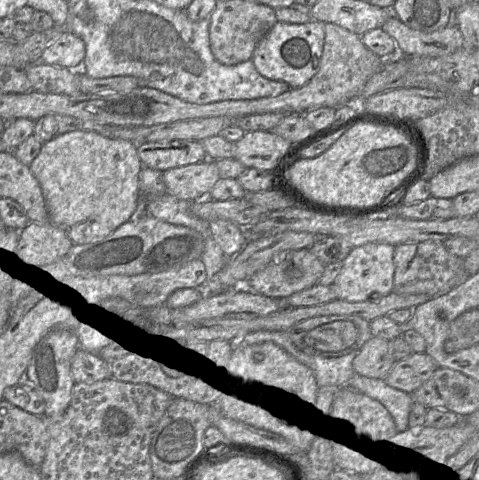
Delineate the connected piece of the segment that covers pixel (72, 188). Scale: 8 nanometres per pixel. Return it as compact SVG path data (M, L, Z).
M71 131L44 143L29 168L41 186L51 223L63 229L76 245L95 243L109 236L133 218L141 199L139 180L143 164L138 147L94 131Z

